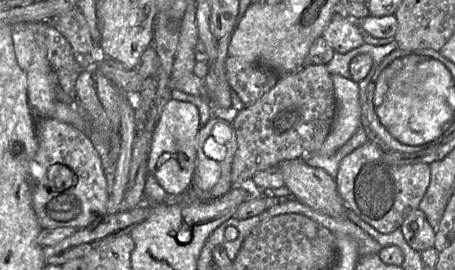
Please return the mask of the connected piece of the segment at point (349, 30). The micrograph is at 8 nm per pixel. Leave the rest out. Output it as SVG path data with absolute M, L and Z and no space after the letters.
M350 17L348 20L331 19L322 33L322 38L329 43L335 52L341 54L345 54L365 43L358 26L353 23Z

